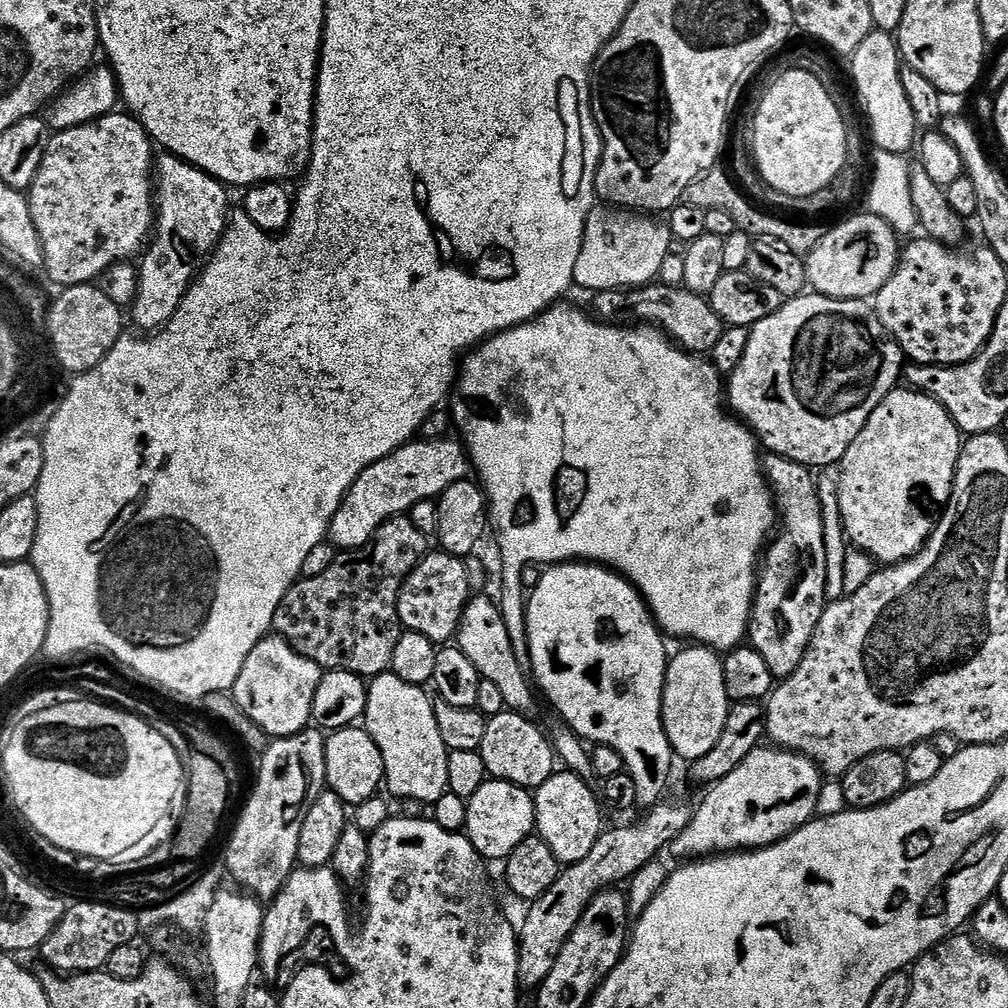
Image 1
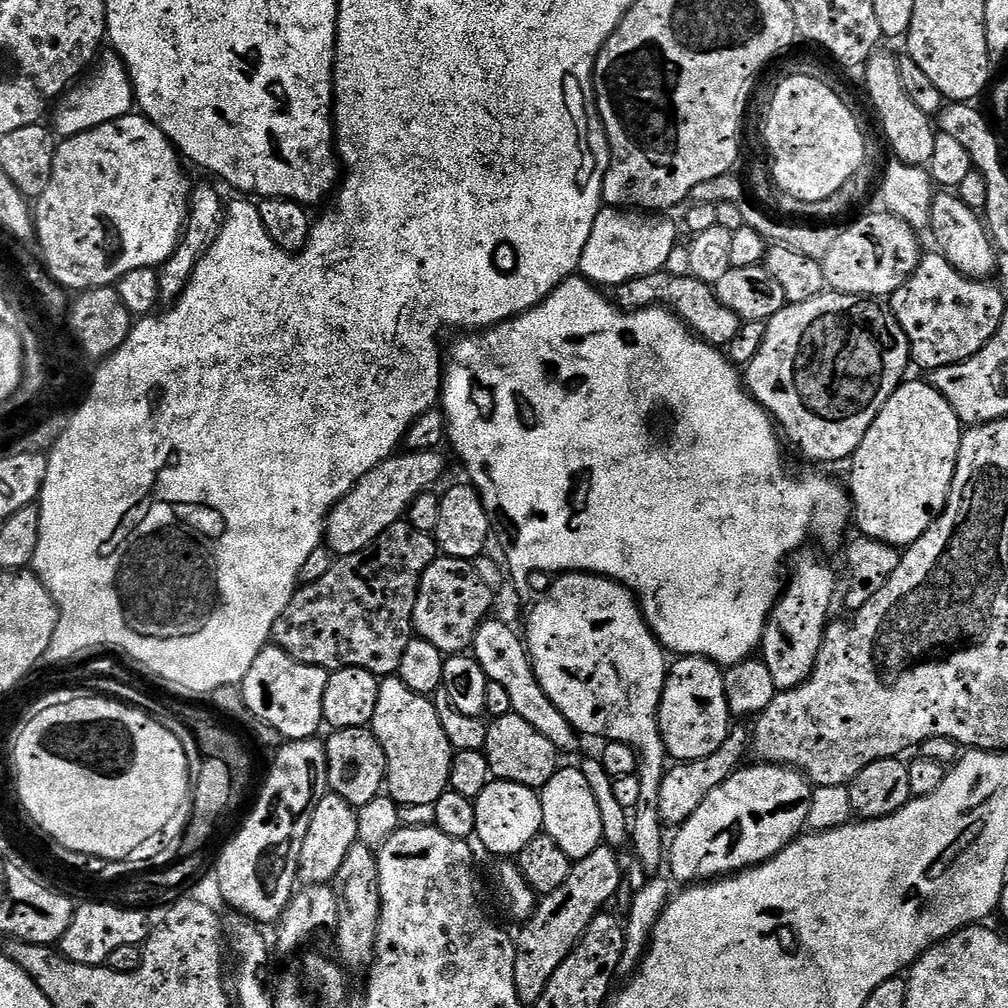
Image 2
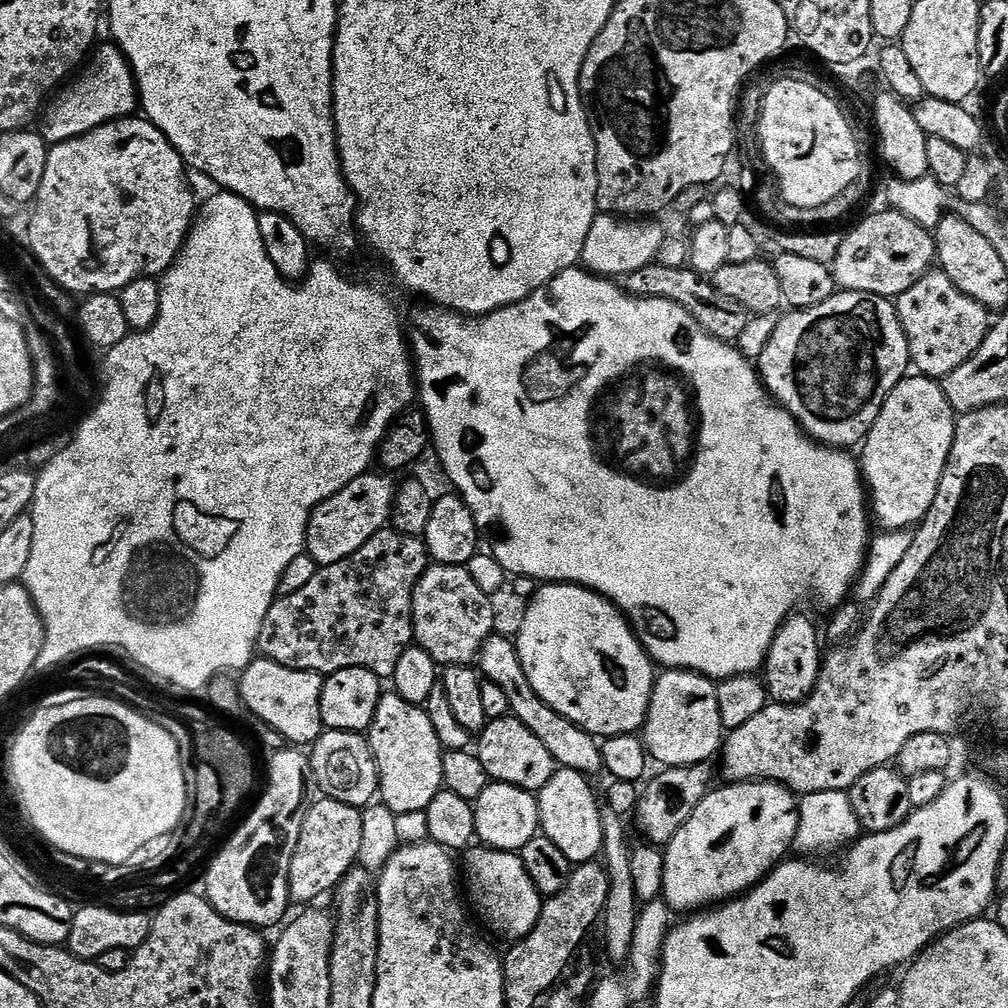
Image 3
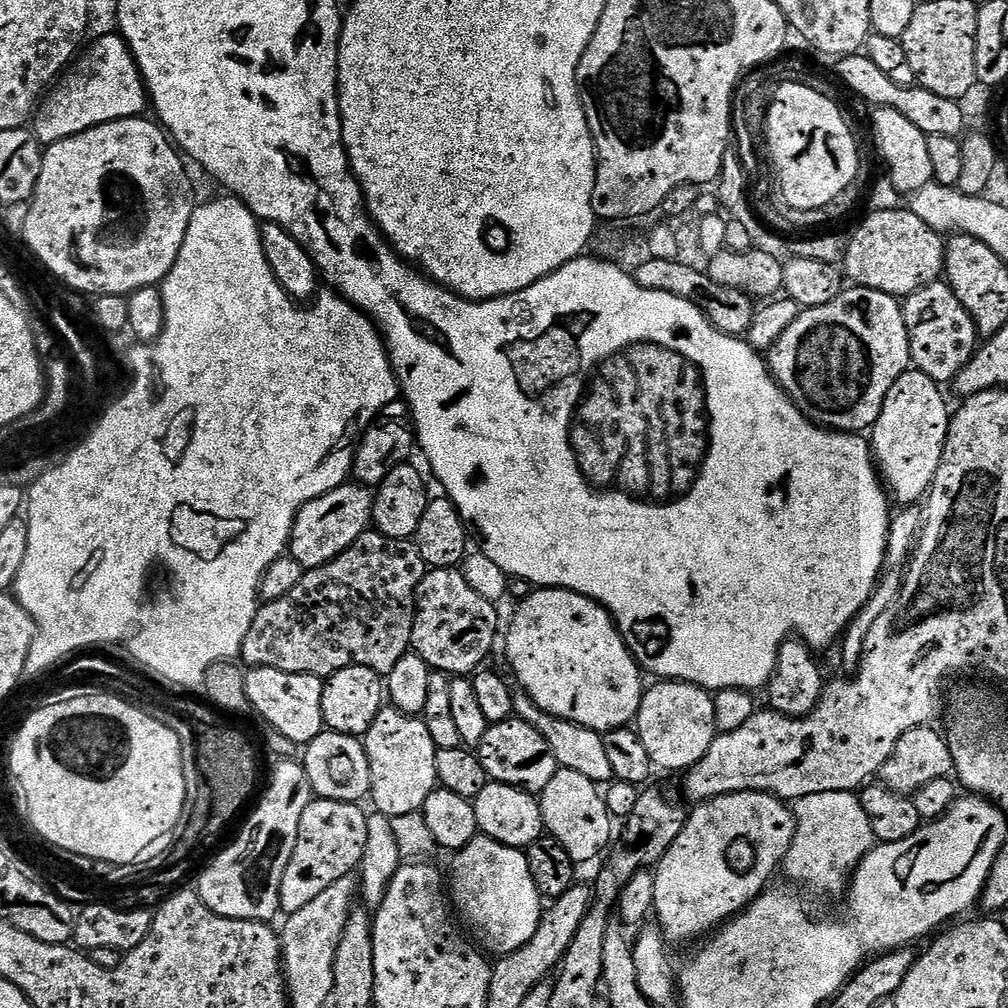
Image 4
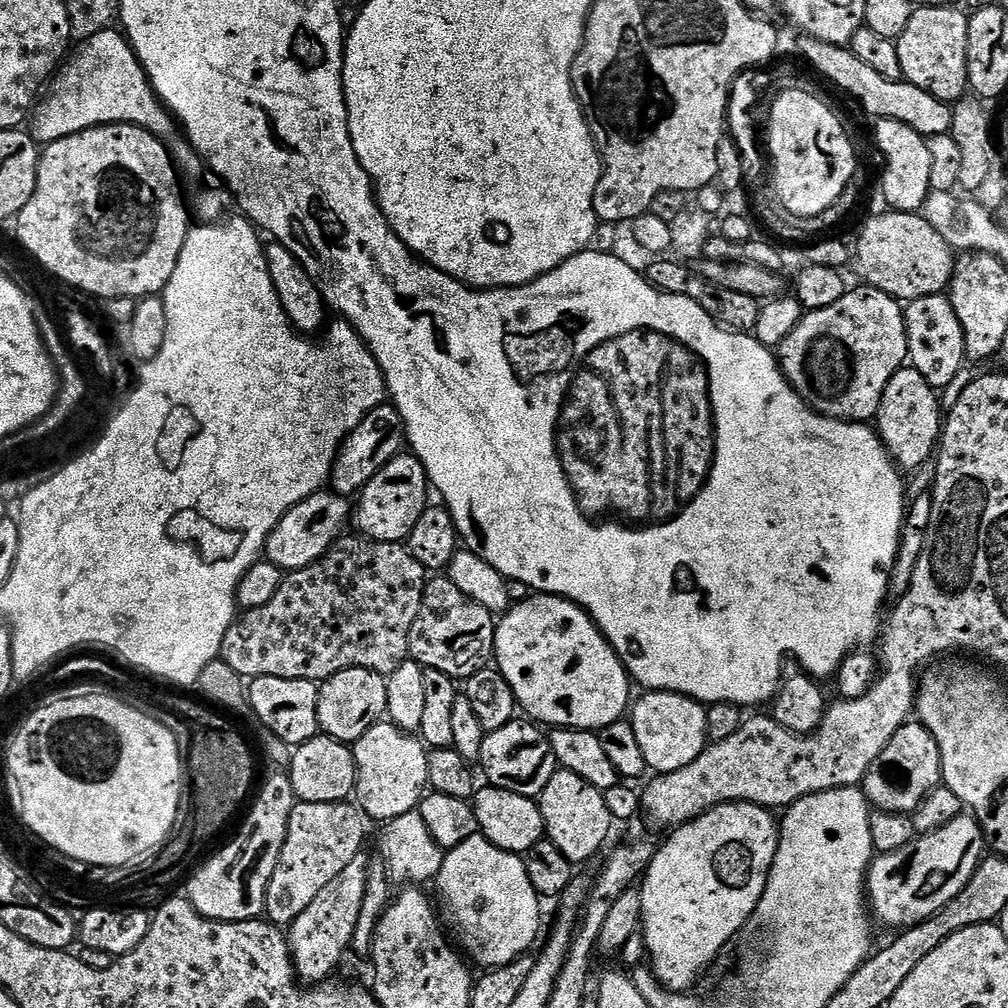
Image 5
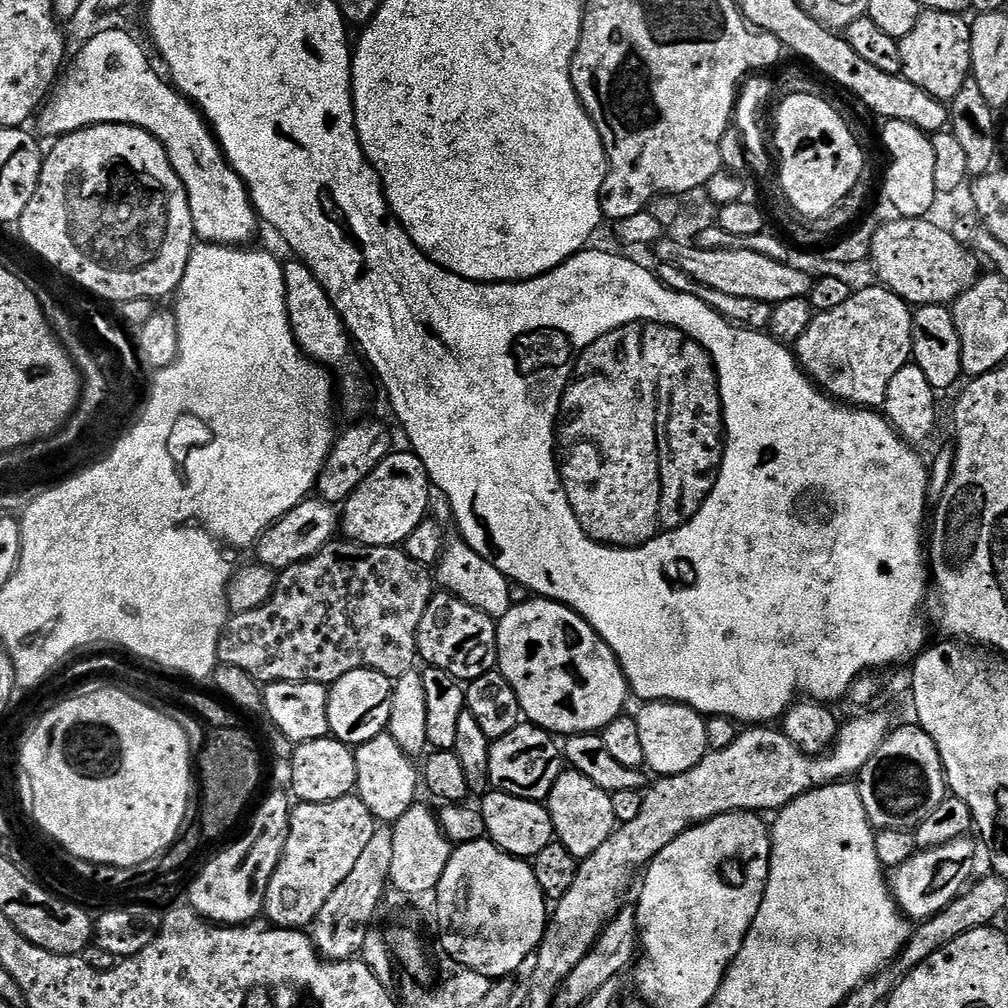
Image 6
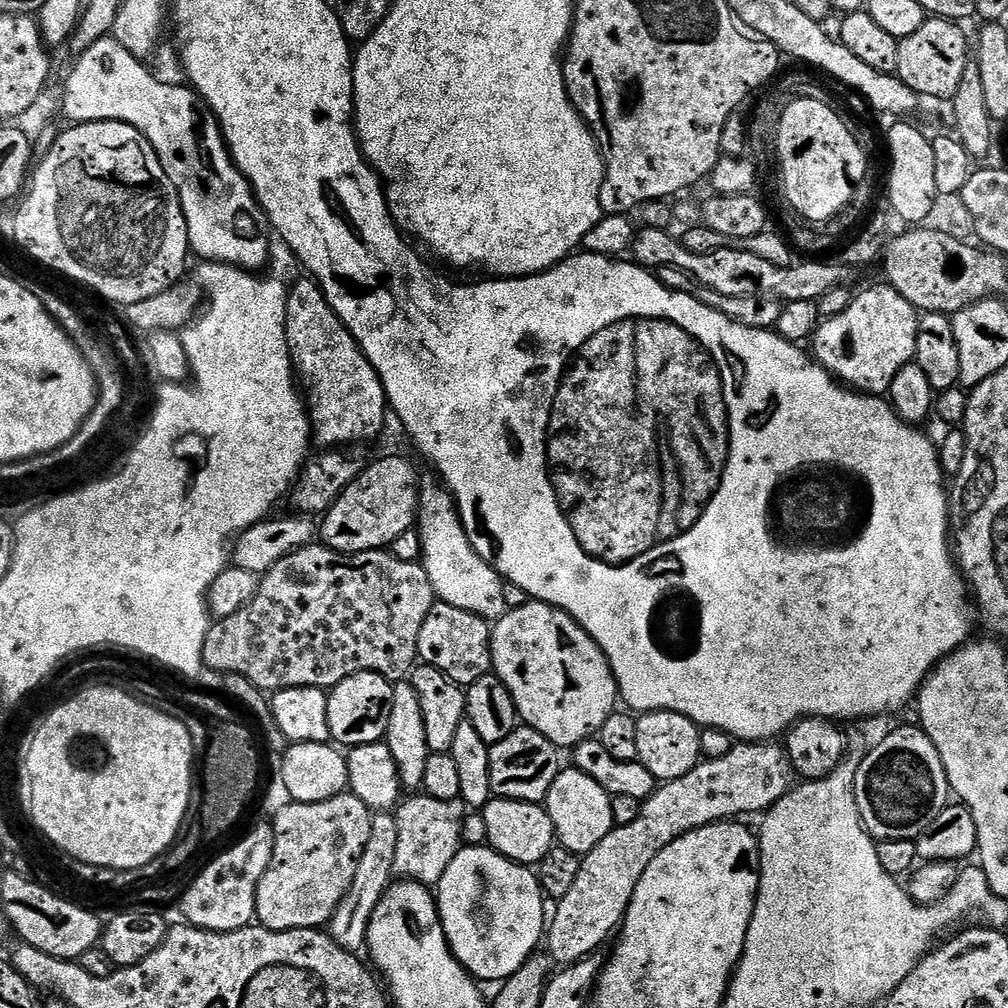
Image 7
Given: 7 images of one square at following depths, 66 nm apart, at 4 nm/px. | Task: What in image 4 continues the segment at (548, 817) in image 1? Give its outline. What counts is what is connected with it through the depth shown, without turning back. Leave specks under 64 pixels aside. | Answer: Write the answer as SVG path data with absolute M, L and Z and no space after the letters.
M557 767L554 778L550 778L538 799L547 835L560 844L577 865L594 859L613 843L614 817L608 813L604 792L590 778L569 768Z

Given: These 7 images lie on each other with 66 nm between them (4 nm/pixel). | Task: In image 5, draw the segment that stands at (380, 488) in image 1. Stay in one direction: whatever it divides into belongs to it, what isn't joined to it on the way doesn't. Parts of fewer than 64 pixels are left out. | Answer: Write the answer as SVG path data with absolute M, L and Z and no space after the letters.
M332 490L315 492L310 498L298 502L298 506L294 506L284 515L268 543L267 559L289 573L294 573L299 568L309 568L341 543L345 535L343 532L348 528L348 520L350 524L353 516L354 508L349 497L338 496Z

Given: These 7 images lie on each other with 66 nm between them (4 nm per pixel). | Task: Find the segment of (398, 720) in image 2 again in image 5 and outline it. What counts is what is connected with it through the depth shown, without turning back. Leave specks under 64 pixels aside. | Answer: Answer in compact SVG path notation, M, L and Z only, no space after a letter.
M391 722L374 725L356 741L354 755L358 773L358 792L359 795L364 795L363 811L373 821L389 822L400 815L417 810L429 787L428 753L429 749L423 739L417 738L411 732L403 732Z

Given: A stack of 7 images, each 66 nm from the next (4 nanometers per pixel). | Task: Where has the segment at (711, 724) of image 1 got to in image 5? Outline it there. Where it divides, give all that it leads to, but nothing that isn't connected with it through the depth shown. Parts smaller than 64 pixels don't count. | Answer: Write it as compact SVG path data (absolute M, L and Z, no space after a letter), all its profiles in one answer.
M648 690L643 695L640 701L637 699L631 705L630 721L638 736L638 744L645 756L647 767L653 773L663 774L690 766L690 762L694 762L694 758L698 758L698 754L702 754L710 743L708 708L699 700L677 692Z

